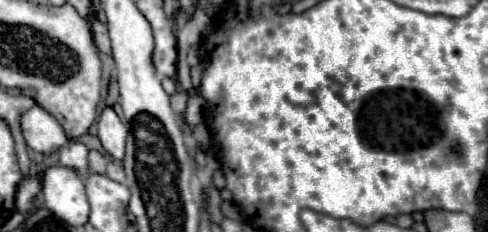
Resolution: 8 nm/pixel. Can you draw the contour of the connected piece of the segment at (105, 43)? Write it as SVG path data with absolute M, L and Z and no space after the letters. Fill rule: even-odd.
M97 20L93 22L93 40L103 54L111 54L111 40L107 36L107 26Z

